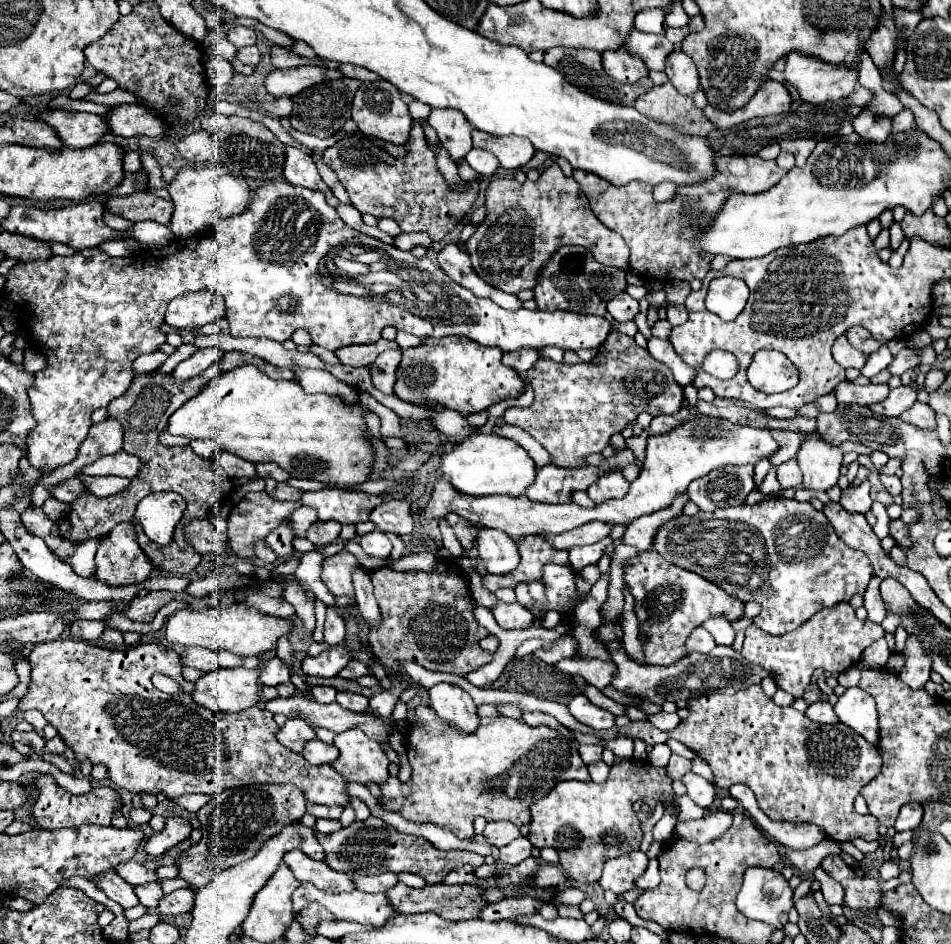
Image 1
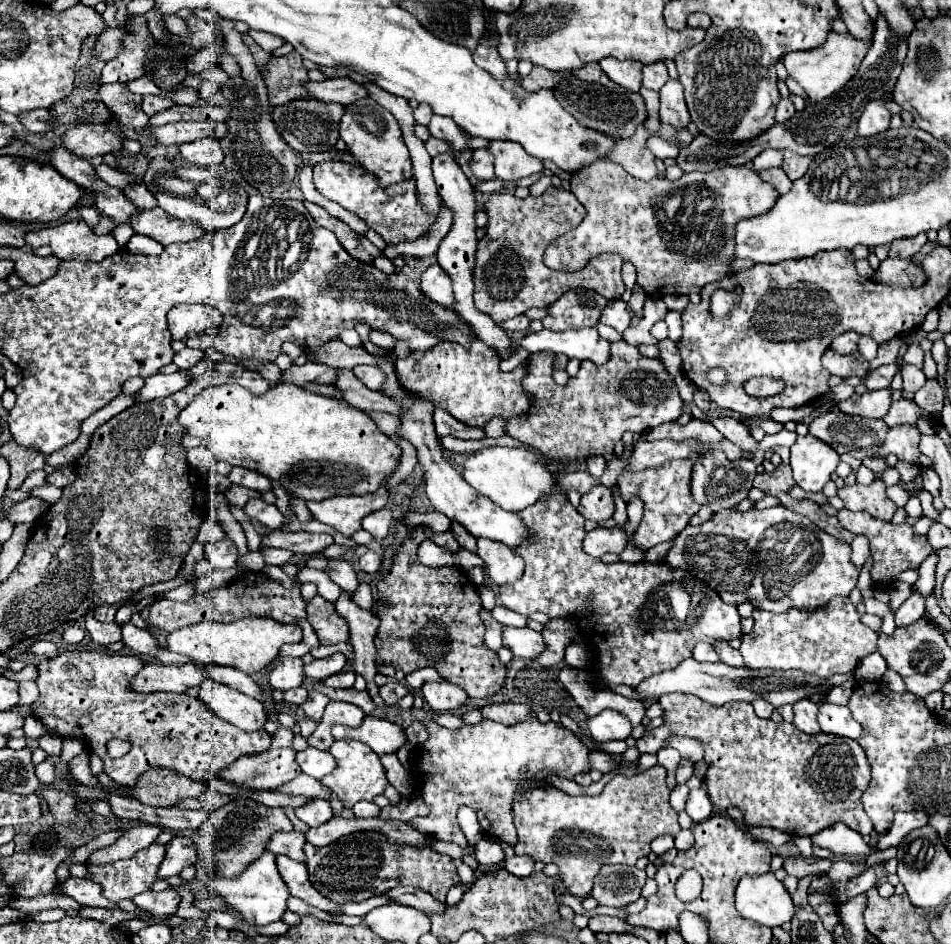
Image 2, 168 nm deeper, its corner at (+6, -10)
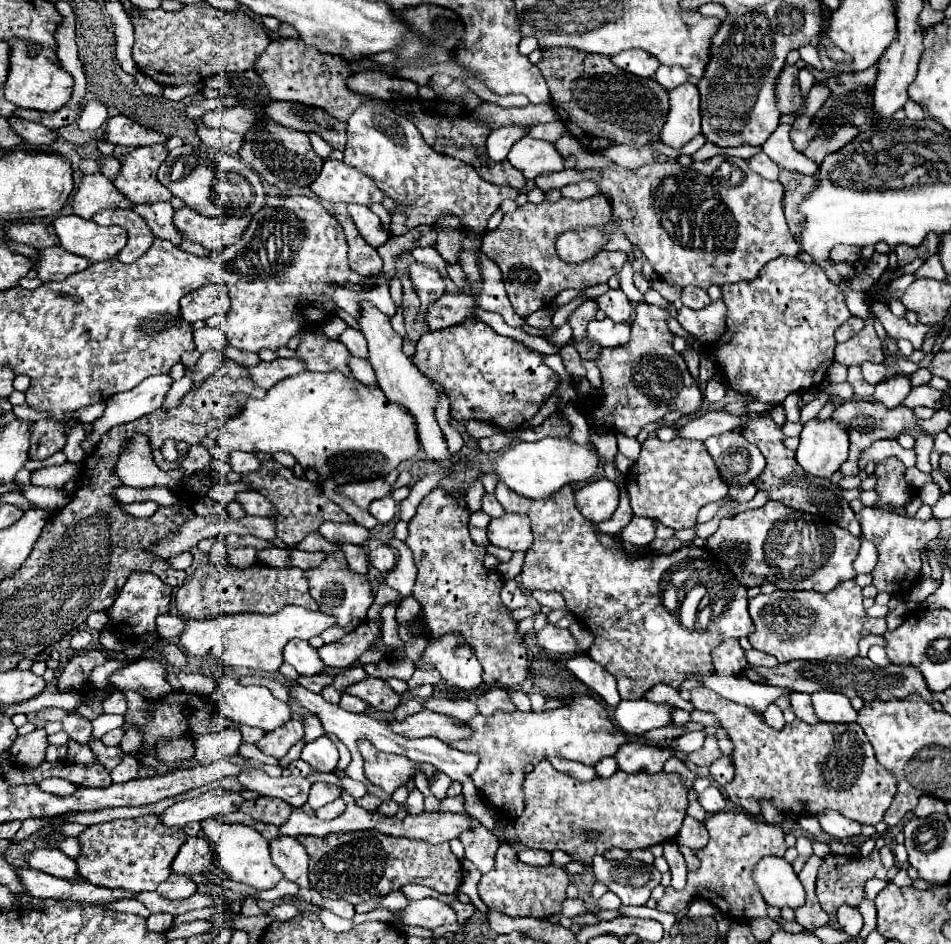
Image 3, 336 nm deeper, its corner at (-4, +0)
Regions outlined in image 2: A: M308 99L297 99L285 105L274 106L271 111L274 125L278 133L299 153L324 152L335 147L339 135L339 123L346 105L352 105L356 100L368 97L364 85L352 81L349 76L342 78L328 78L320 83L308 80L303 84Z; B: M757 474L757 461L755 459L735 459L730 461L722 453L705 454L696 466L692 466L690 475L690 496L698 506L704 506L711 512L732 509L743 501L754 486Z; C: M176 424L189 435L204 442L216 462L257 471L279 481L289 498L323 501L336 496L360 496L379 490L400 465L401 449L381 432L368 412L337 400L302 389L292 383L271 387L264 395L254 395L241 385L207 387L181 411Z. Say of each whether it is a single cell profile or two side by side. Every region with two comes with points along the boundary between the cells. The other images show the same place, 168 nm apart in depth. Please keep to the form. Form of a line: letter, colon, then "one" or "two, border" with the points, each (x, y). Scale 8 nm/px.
A: two, border (308, 98), (340, 102), (344, 106)
B: one
C: one

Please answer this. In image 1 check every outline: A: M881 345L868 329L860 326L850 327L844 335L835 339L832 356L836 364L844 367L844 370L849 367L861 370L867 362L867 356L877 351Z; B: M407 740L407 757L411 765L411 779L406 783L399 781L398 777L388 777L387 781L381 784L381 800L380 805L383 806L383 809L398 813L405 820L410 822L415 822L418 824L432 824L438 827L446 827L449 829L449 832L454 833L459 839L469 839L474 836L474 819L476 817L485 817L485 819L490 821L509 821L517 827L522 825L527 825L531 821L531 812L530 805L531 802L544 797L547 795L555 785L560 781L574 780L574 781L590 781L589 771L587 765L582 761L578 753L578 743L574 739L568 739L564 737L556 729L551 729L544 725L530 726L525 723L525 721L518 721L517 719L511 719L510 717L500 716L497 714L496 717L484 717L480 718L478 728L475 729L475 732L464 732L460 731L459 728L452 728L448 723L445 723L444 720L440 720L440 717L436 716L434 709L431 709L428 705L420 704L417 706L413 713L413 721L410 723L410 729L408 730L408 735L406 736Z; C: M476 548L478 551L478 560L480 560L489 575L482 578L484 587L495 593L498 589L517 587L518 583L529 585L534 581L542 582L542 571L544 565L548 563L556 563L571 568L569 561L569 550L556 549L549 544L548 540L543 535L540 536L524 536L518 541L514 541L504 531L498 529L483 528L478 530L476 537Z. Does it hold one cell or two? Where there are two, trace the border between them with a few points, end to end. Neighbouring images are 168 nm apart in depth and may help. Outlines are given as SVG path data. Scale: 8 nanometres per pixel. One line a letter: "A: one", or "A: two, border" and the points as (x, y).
A: two, border (844, 334), (848, 341), (866, 356)
B: one
C: two, border (516, 542), (519, 553), (518, 565), (505, 574), (489, 574)

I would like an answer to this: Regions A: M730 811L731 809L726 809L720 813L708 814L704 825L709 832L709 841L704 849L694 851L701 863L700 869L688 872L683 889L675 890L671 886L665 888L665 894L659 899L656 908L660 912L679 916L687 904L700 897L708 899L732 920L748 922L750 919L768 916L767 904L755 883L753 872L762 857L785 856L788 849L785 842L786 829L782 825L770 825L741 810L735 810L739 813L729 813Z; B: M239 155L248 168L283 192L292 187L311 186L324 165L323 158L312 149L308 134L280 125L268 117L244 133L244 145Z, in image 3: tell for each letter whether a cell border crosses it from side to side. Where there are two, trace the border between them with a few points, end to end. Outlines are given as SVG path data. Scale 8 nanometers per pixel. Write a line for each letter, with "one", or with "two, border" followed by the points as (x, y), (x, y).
A: one
B: one

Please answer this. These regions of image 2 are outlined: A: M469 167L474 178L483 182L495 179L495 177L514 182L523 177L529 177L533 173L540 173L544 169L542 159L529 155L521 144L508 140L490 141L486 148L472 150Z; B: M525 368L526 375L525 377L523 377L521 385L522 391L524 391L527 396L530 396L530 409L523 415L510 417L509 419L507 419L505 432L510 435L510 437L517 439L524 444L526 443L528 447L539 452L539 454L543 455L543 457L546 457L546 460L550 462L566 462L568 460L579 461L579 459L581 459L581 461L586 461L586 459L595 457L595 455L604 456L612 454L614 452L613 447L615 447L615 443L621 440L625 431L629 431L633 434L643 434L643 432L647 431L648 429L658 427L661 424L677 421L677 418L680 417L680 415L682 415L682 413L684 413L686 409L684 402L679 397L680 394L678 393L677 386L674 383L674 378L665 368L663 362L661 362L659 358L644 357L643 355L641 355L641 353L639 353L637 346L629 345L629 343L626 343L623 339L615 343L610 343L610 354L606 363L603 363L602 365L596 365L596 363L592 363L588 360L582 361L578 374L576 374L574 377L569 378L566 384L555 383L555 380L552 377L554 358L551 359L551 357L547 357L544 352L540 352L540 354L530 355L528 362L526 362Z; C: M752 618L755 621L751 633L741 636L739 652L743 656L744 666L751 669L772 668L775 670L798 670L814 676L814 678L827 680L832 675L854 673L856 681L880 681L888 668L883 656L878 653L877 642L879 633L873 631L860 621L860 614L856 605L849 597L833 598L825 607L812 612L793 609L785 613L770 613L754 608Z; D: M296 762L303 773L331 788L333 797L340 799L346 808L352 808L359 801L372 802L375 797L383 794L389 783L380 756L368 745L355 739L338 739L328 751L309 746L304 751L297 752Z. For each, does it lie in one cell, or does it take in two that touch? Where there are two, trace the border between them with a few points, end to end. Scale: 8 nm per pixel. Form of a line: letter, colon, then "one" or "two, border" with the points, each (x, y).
A: two, border (486, 148), (492, 157), (493, 171), (496, 176)
B: one
C: two, border (877, 652), (868, 654), (854, 670)
D: two, border (328, 751), (334, 759), (334, 769), (319, 779)

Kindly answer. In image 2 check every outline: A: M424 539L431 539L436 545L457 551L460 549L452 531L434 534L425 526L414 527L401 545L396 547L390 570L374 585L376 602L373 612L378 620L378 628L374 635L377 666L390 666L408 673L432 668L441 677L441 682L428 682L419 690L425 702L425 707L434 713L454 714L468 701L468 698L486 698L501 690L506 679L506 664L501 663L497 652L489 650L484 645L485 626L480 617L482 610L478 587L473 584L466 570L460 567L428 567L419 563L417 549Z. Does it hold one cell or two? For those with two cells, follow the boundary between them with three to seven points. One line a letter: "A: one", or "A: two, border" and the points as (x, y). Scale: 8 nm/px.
A: two, border (444, 680), (447, 679), (456, 684), (468, 697)

